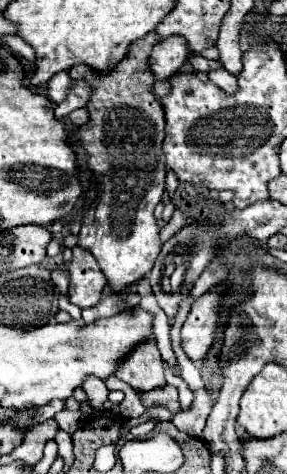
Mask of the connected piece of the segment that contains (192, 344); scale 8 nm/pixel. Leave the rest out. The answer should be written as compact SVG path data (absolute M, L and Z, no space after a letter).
M212 288L192 304L188 318L182 324L180 330L182 350L192 362L202 360L210 344L214 342L216 328L220 324L218 306L220 306L220 288Z

